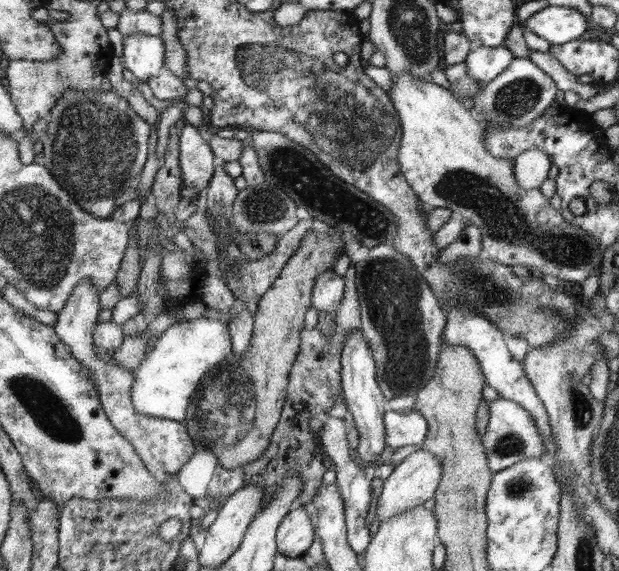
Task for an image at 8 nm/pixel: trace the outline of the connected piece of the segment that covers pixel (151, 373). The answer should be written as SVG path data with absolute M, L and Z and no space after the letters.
M210 317L185 320L170 326L160 338L154 339L154 348L143 358L140 366L134 369L136 379L133 383L132 398L133 403L136 404L136 412L146 416L166 418L166 420L184 420L197 390L203 386L203 380L232 354L234 346L230 346L230 339L230 329L227 324Z

